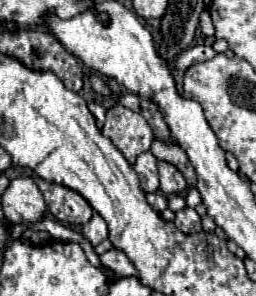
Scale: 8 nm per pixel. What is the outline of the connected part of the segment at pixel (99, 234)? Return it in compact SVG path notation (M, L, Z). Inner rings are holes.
M94 212L90 222L82 226L82 234L92 242L92 246L98 246L102 240L108 238L108 226L106 226L104 218L98 212Z

